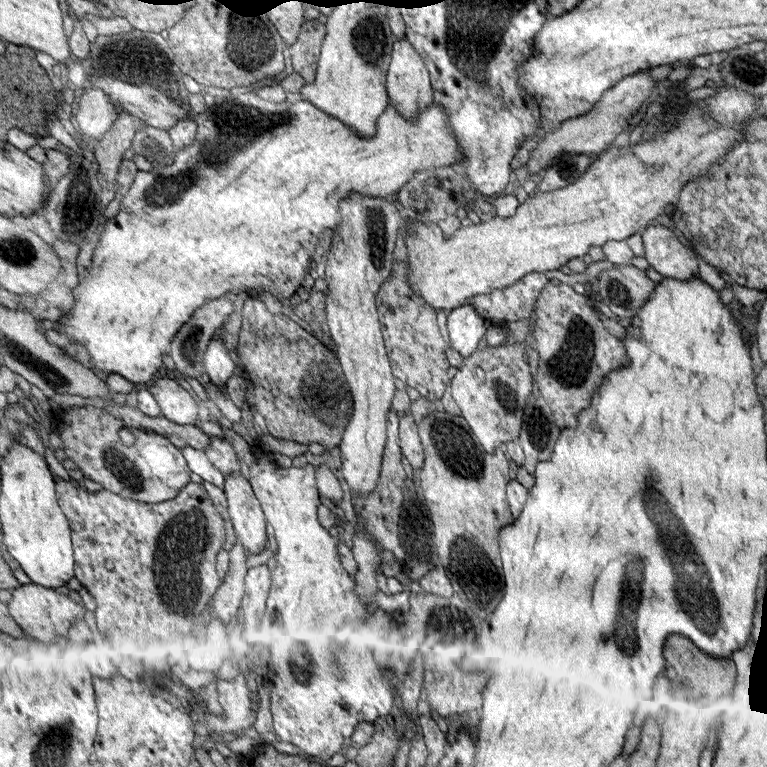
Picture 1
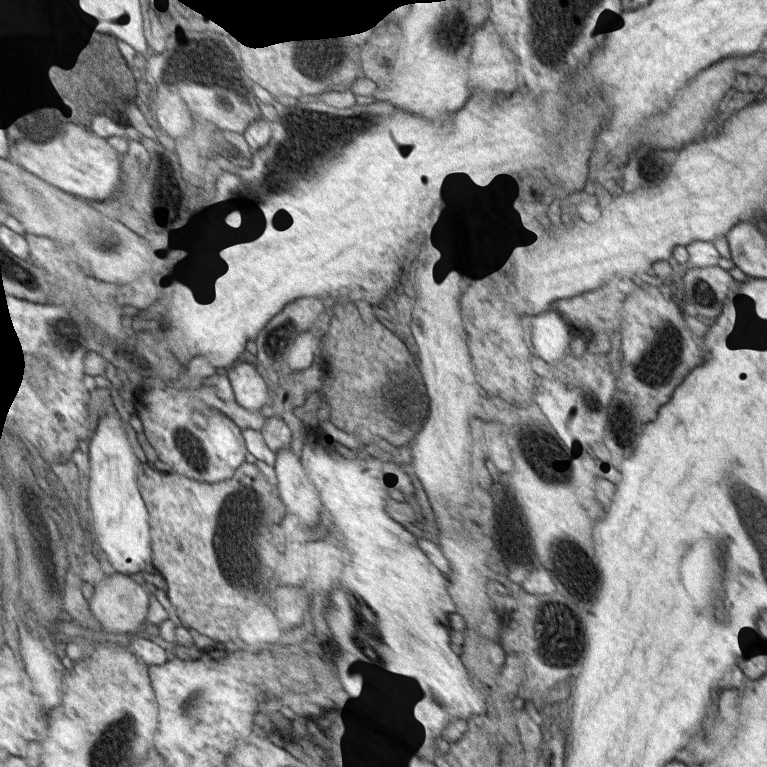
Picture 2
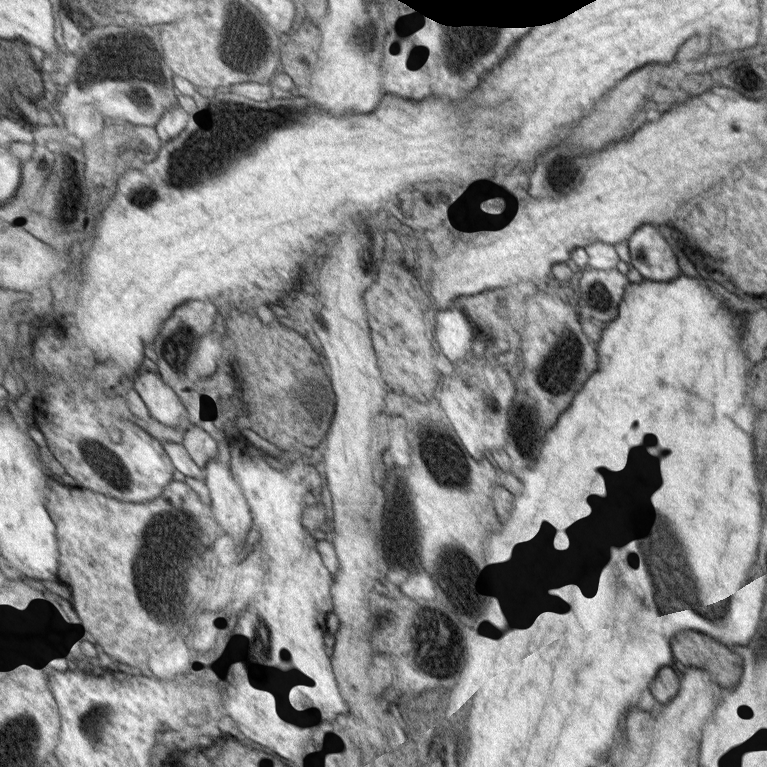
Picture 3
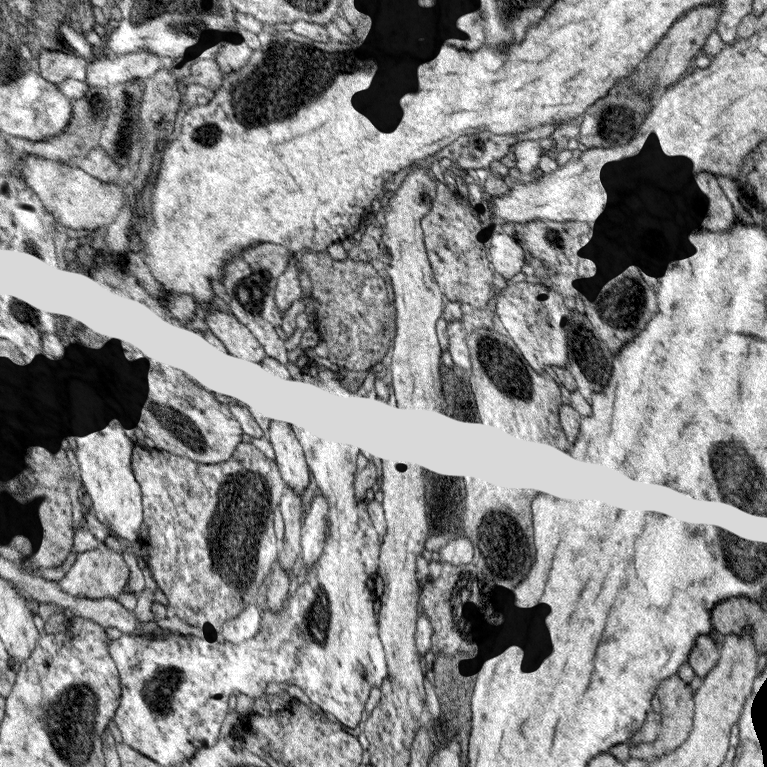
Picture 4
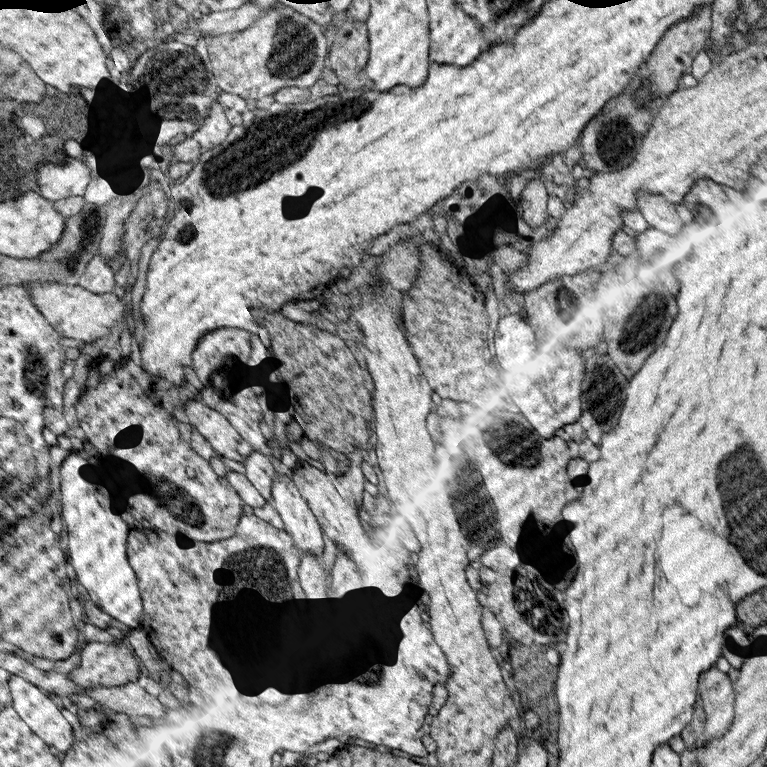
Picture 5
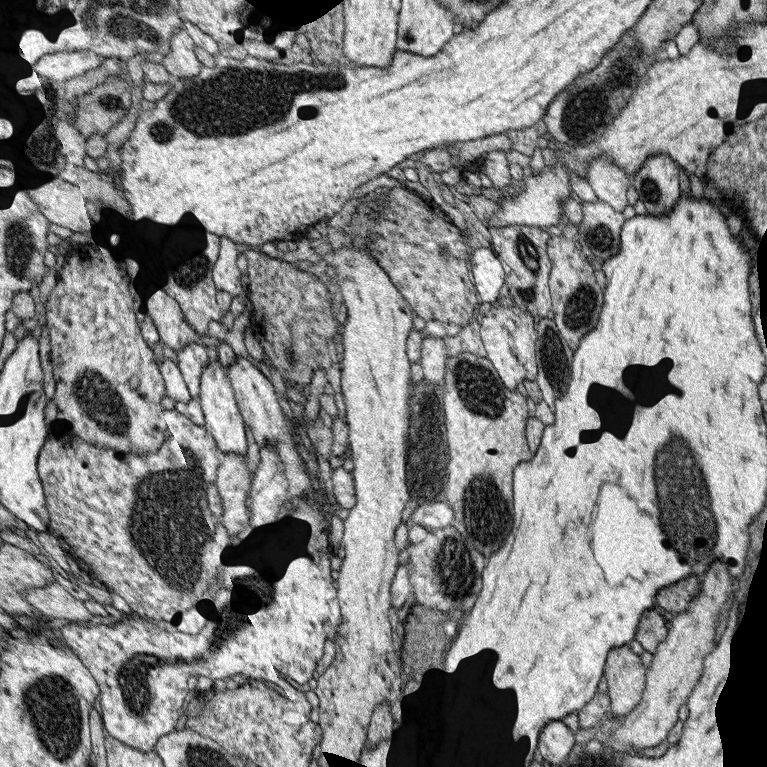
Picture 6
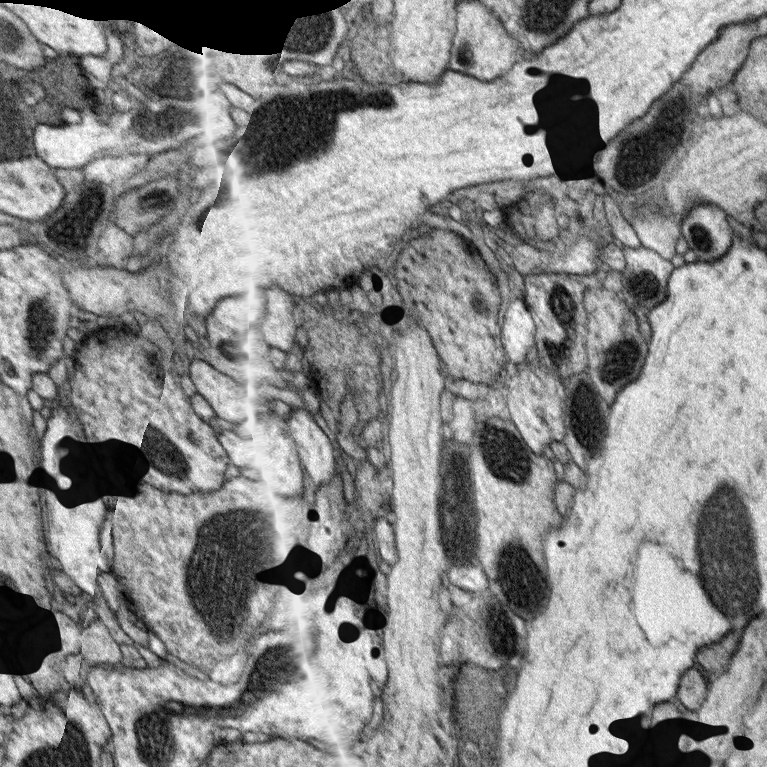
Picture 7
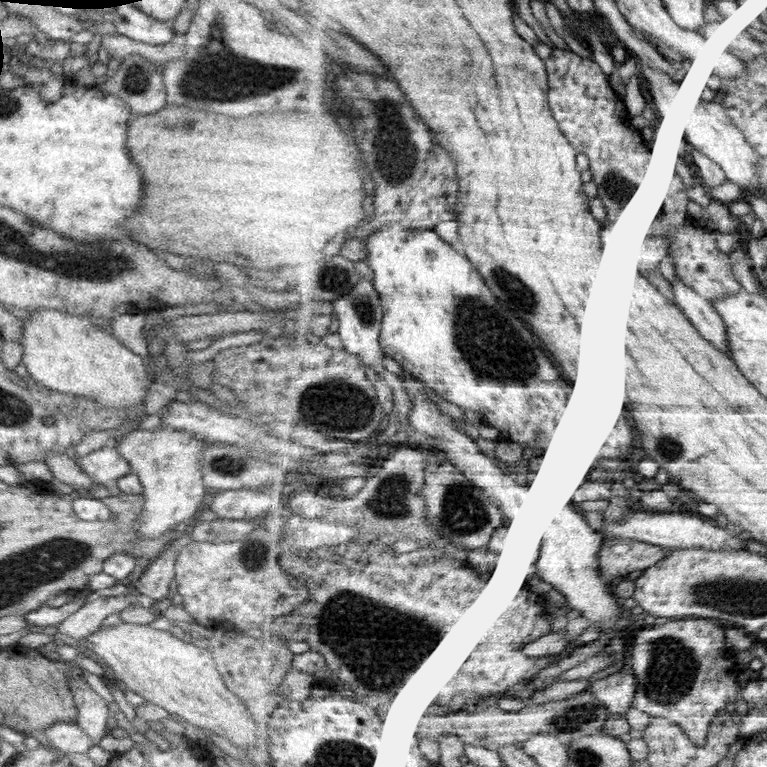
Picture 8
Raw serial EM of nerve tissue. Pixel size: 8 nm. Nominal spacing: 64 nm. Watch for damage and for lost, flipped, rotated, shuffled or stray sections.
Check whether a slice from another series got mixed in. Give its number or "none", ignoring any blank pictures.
8

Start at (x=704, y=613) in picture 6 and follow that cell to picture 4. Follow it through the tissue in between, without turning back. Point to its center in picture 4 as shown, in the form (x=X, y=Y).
(x=720, y=703)

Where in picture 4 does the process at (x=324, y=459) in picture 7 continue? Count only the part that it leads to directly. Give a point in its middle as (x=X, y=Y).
(x=331, y=640)

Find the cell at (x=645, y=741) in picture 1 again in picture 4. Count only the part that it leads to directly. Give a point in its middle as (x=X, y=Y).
(x=677, y=699)

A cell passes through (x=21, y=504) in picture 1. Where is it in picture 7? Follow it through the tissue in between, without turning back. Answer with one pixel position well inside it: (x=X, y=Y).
(x=77, y=515)

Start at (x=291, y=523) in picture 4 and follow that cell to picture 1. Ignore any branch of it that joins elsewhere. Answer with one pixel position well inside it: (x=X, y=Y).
(x=226, y=603)

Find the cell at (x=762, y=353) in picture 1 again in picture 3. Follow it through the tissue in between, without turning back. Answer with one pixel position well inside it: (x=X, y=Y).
(x=760, y=330)

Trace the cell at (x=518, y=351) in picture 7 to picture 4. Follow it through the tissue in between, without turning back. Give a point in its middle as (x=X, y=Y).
(x=507, y=256)

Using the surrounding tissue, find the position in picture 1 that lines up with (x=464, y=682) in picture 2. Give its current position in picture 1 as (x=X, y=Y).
(x=374, y=685)

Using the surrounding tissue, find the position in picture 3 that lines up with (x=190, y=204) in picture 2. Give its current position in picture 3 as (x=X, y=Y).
(x=88, y=203)

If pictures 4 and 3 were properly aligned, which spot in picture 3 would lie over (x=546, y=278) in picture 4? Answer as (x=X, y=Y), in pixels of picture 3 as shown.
(x=495, y=359)

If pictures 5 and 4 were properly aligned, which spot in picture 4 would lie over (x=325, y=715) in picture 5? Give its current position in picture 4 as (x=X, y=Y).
(x=283, y=667)

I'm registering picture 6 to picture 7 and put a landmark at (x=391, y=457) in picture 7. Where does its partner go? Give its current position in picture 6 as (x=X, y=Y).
(x=351, y=403)

